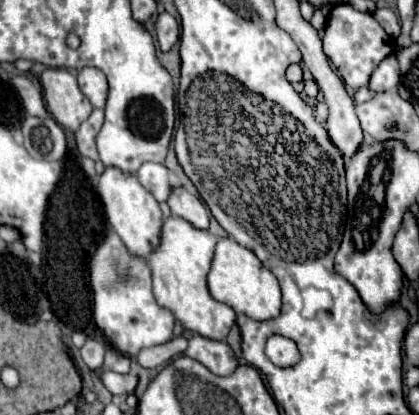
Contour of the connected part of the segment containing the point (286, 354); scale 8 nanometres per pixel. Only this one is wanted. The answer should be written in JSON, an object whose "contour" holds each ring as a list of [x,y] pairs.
{"contour":[[[271,336],[267,340],[265,354],[279,368],[289,368],[299,362],[299,350],[297,350],[295,342],[291,342],[289,338],[283,338],[283,336]]]}

